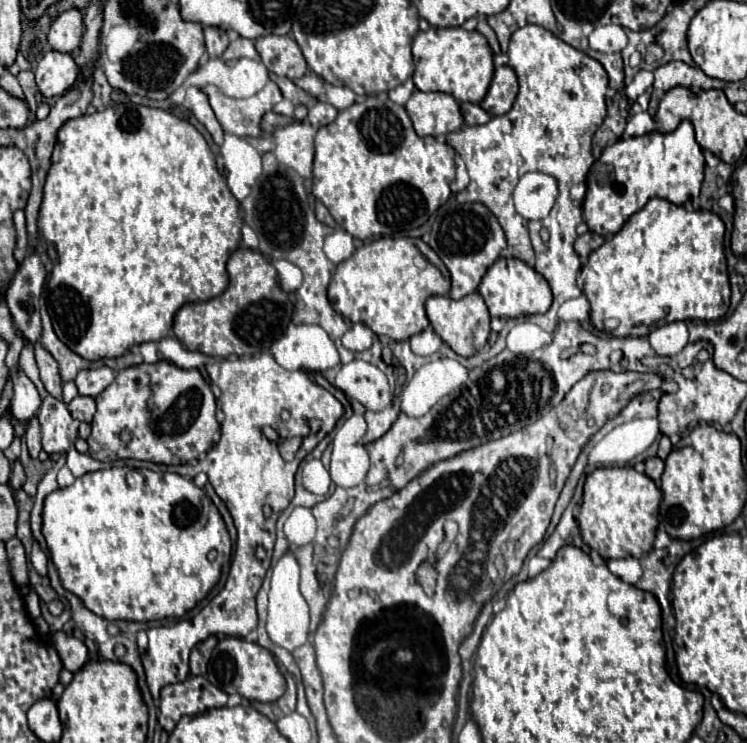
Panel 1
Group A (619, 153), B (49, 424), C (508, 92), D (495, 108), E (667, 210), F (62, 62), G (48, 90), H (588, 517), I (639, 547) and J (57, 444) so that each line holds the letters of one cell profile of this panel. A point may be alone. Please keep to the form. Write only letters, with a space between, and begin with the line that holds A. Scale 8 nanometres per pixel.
A
B J
C D
E
F G
H I

